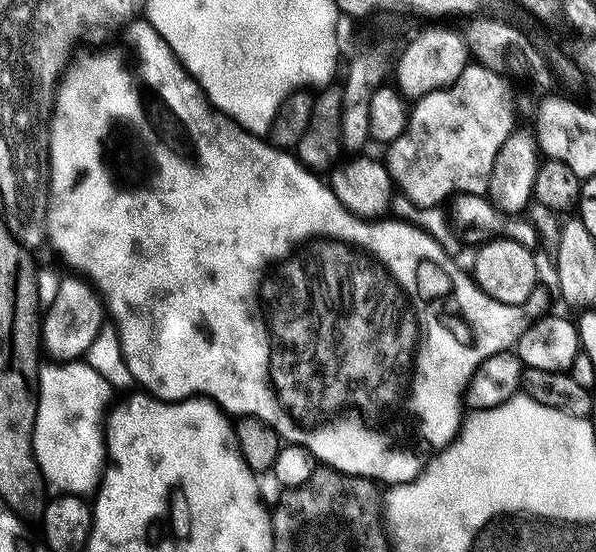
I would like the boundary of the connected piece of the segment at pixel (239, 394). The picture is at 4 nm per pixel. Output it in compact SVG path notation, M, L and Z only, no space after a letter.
M133 19L124 26L124 29L125 53L121 49L105 49L102 53L91 54L90 57L79 58L80 56L78 56L61 74L61 79L57 82L53 112L49 123L49 205L45 229L48 233L47 245L50 245L73 268L70 270L76 271L80 276L88 279L101 297L108 320L116 326L118 334L121 336L122 356L134 382L150 397L157 397L160 401L188 401L200 395L202 398L215 402L217 408L226 415L232 415L234 418L258 417L263 423L267 423L267 427L276 431L282 442L303 447L313 456L314 462L320 463L324 468L356 477L368 477L370 481L384 483L386 486L402 485L408 481L414 481L421 474L421 470L442 449L446 449L461 430L463 398L469 387L469 381L473 377L473 372L491 355L510 352L516 346L519 335L523 335L523 331L527 331L529 323L550 312L548 291L545 290L545 287L537 288L522 305L499 303L499 299L491 299L491 295L482 291L466 270L464 273L453 262L456 260L431 234L423 232L413 222L404 219L389 221L390 219L356 217L351 211L347 211L347 207L343 207L343 203L339 203L339 199L328 184L322 178L320 181L317 178L320 176L314 170L307 168L302 161L297 160L292 152L277 148L258 134L248 133L243 127L235 124L226 113L219 112L207 99L207 95L199 87L199 83L195 83L192 75L181 66L179 59L171 51L171 47L167 47L167 43L159 35L159 31L155 31L155 27L151 27L148 21Z

